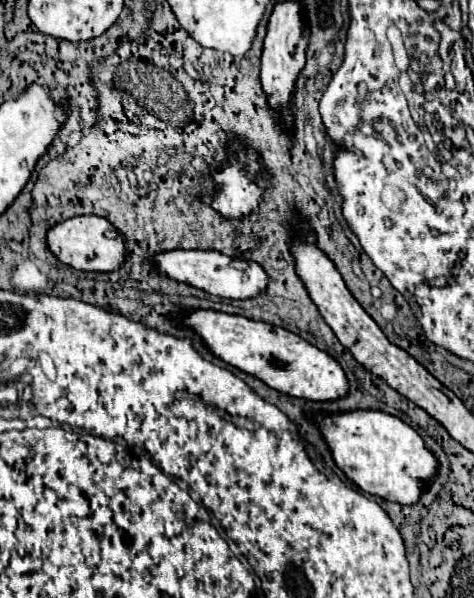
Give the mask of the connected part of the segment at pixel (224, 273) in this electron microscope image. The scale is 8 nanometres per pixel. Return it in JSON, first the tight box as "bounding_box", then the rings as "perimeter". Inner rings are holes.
{"bounding_box":[154,249,270,299],"perimeter":[[[178,249],[178,251],[158,253],[154,257],[154,261],[156,261],[158,271],[168,275],[170,279],[188,283],[196,289],[202,289],[212,295],[228,297],[228,299],[252,299],[252,297],[260,295],[270,281],[266,271],[256,261],[242,261],[236,257],[222,255],[218,251],[182,251],[182,249]]]}

